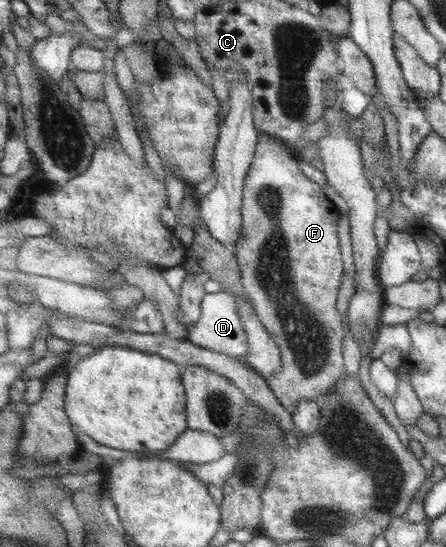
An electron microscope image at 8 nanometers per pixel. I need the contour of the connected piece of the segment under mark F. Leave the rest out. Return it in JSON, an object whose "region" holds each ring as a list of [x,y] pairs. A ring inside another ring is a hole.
{"region":[[[262,131],[261,141],[255,156],[253,165],[249,170],[244,191],[244,214],[241,241],[239,247],[235,250],[238,260],[243,270],[243,281],[247,288],[247,293],[252,297],[252,301],[256,307],[257,313],[266,325],[266,328],[273,334],[277,343],[281,346],[284,355],[284,368],[280,373],[276,373],[273,377],[269,377],[270,386],[277,394],[277,397],[283,402],[283,405],[292,412],[297,411],[300,403],[304,399],[317,399],[321,395],[329,395],[344,377],[346,377],[347,364],[345,355],[345,338],[346,338],[346,321],[342,309],[339,307],[339,296],[343,283],[345,268],[347,265],[344,260],[343,241],[341,240],[340,221],[343,211],[340,207],[325,193],[324,187],[309,179],[303,169],[301,169],[301,160],[305,158],[299,152],[285,143],[278,137],[273,137]]]}

